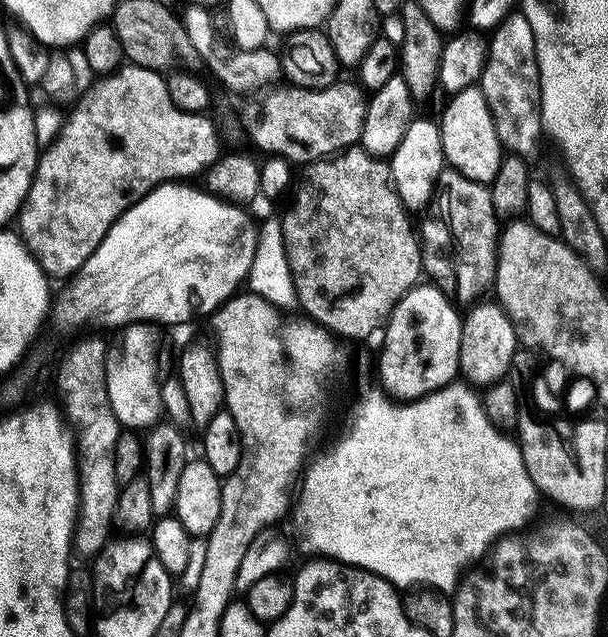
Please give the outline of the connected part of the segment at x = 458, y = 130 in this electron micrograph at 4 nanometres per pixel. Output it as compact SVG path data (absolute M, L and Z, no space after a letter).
M474 84L452 94L448 100L445 110L439 116L443 155L448 168L456 169L458 173L467 179L478 181L480 185L492 185L495 175L499 175L503 146L495 131L493 116L487 107L483 91Z

